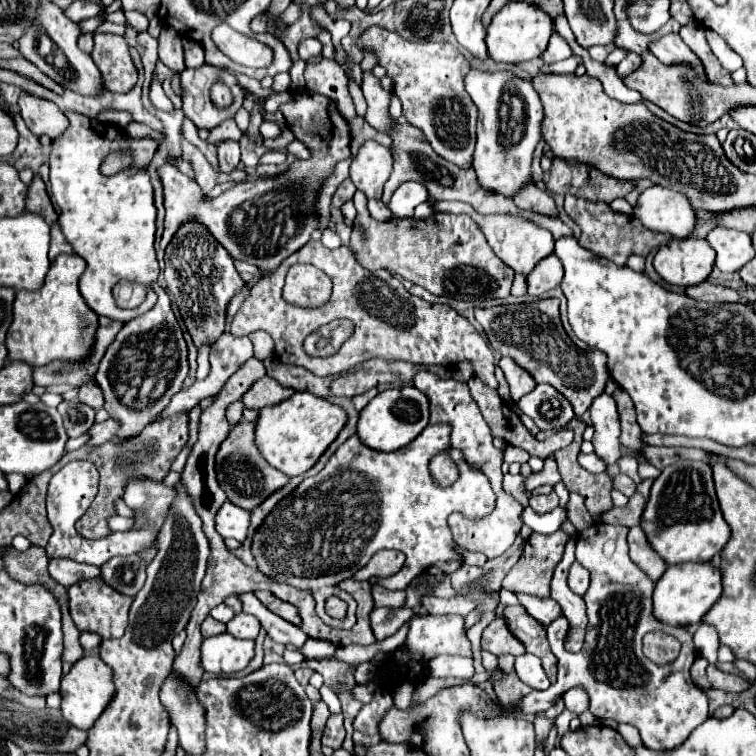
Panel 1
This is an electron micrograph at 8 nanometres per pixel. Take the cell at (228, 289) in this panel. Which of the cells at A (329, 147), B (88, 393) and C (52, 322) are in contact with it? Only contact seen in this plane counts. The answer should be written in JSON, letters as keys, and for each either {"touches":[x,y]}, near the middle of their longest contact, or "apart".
{"A":{"touches":[208,232]},"B":"apart","C":"apart"}

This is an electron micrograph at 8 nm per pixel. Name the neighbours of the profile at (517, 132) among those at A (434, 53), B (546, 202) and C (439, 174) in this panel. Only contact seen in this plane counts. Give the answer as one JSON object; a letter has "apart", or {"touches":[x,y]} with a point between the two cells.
{"A":{"touches":[476,110]},"B":{"touches":[520,187]},"C":{"touches":[487,188]}}

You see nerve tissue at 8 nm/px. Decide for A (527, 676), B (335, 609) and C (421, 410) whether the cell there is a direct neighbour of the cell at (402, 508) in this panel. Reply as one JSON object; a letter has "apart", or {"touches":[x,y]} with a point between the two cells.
{"A":"apart","B":{"touches":[342,600]},"C":{"touches":[391,450]}}

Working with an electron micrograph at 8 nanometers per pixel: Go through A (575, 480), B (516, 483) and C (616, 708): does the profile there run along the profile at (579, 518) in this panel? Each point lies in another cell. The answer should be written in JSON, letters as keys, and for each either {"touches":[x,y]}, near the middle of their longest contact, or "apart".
{"A":{"touches":[584,503]},"B":"apart","C":{"touches":[586,528]}}

